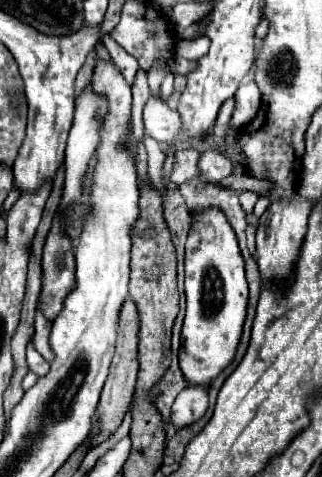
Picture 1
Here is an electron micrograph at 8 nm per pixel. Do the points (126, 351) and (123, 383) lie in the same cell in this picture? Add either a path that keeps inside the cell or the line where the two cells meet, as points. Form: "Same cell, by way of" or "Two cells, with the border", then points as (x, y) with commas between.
Same cell, by way of (121, 367)

